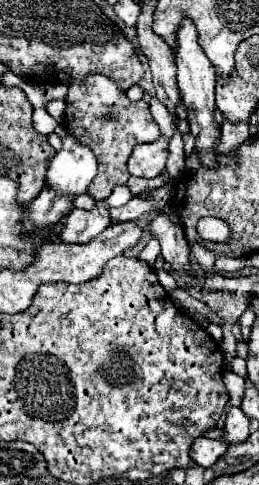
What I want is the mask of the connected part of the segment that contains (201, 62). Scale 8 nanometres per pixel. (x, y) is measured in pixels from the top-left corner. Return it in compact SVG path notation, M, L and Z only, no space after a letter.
M185 16L177 28L175 36L175 64L177 64L177 84L181 92L181 100L191 112L191 134L197 138L197 150L201 154L201 164L203 166L215 166L215 142L219 138L219 126L215 124L213 112L215 112L215 68L211 66L211 60L203 54L203 48L199 44L199 34L195 30L195 24L191 22L189 16Z

